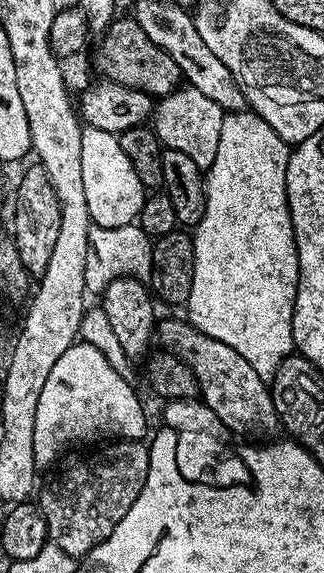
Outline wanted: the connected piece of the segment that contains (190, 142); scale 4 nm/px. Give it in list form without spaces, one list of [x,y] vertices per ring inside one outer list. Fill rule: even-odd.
[[[182,86],[156,101],[155,119],[151,127],[165,148],[187,154],[195,166],[208,170],[211,162],[215,162],[215,150],[219,150],[219,133],[223,130],[226,114],[224,108],[211,102],[211,98],[207,98],[201,91]]]

